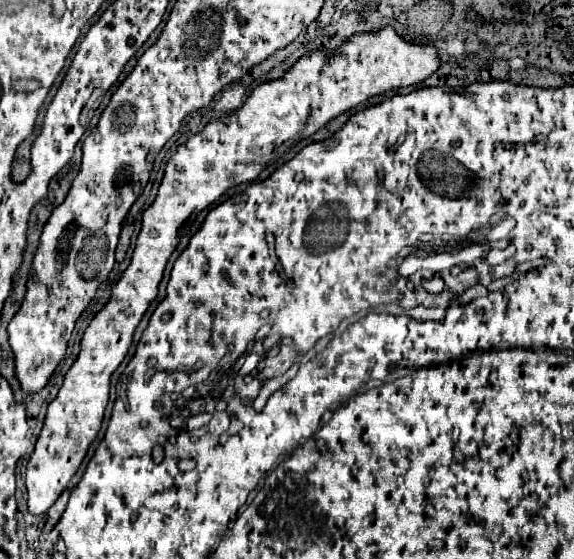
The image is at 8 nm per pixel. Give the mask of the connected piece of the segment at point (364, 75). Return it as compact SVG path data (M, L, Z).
M393 26L355 34L335 50L321 48L303 54L281 78L257 86L247 102L233 114L209 122L203 132L191 136L177 148L167 162L155 202L143 212L143 226L131 264L113 286L109 302L87 326L79 356L67 370L59 394L47 408L43 430L27 464L25 484L31 514L43 514L57 502L79 470L91 442L97 438L109 402L109 378L127 356L133 332L157 296L167 260L179 244L181 226L185 222L191 224L195 213L211 206L225 190L253 182L263 170L261 162L265 162L265 156L279 150L283 142L299 142L323 128L331 118L391 88L419 84L439 66L441 60L435 46L405 42Z

